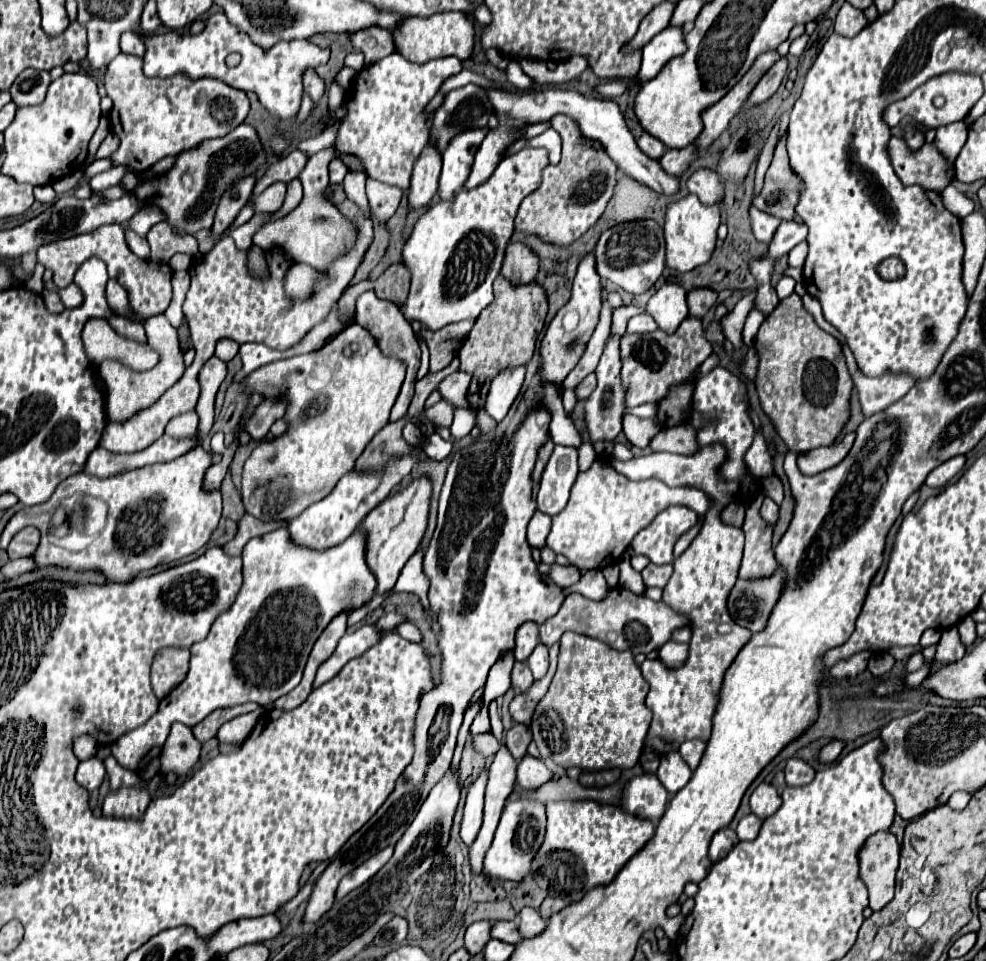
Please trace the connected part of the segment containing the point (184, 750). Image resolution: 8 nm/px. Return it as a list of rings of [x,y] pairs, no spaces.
[[[175,722],[160,755],[160,770],[186,776],[200,759],[200,741],[192,735],[192,729]]]

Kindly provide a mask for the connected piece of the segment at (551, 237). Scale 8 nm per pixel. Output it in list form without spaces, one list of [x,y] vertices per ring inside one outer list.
[[[554,115],[550,125],[562,137],[562,159],[558,165],[546,165],[542,169],[542,183],[522,201],[514,219],[514,231],[536,235],[556,247],[568,247],[604,213],[616,185],[616,163],[604,151],[580,147],[580,127],[568,115]]]

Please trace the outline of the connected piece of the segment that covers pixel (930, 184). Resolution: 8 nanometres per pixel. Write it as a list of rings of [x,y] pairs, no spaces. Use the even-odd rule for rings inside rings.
[[[890,139],[890,159],[896,175],[906,185],[920,185],[924,189],[942,191],[950,179],[946,177],[948,161],[938,153],[932,143],[926,143],[918,151],[912,151],[904,139]]]

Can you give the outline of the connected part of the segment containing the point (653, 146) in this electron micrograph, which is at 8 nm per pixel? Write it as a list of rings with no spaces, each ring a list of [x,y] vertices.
[[[646,131],[638,139],[638,147],[652,159],[658,159],[664,153],[664,143],[660,143],[660,139],[656,139],[654,135],[650,135]]]

